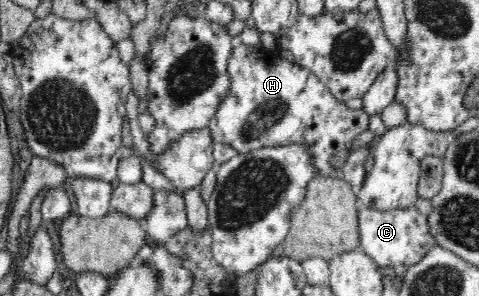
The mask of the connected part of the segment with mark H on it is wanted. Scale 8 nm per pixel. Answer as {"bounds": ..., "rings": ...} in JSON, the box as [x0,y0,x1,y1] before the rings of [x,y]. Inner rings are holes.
{"bounds":[209,43,370,192],"rings":[[[237,43],[235,44],[231,56],[228,58],[227,63],[227,72],[229,73],[229,92],[224,96],[224,99],[221,99],[220,107],[217,108],[216,115],[212,116],[212,119],[209,123],[209,134],[212,136],[213,143],[221,143],[228,146],[232,146],[238,153],[248,153],[254,150],[260,150],[264,147],[284,147],[284,146],[292,146],[298,145],[301,146],[302,149],[305,150],[306,154],[309,154],[309,157],[312,160],[313,166],[317,170],[317,175],[320,176],[328,176],[329,178],[342,178],[347,181],[353,189],[358,192],[361,189],[361,185],[363,184],[364,177],[364,165],[366,165],[366,159],[368,159],[368,155],[370,155],[370,143],[364,144],[361,148],[357,150],[352,150],[351,145],[356,141],[356,137],[360,135],[363,131],[368,129],[368,115],[363,109],[349,109],[345,102],[339,102],[333,95],[330,93],[328,86],[324,84],[324,82],[320,81],[316,77],[314,72],[308,70],[308,68],[302,67],[296,63],[290,63],[282,59],[280,54],[276,53],[275,50],[271,51],[264,46],[262,43],[258,43],[256,45],[244,45]],[[336,150],[346,150],[348,152],[348,161],[346,161],[346,165],[344,165],[340,169],[334,169],[330,165],[330,158],[332,154]]]}

